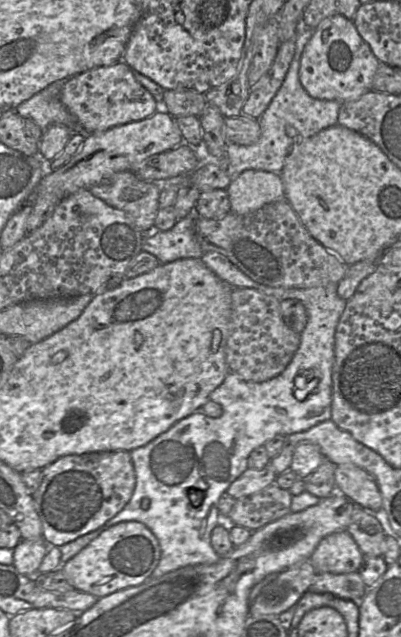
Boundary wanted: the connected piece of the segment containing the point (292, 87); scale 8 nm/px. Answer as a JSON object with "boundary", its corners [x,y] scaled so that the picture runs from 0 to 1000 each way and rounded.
{"boundary":[[[771,42],[761,44],[736,61],[736,85],[708,127],[658,177],[643,185],[651,203],[646,220],[631,228],[576,224],[566,229],[566,267],[579,278],[613,267],[698,273],[713,246],[736,228],[788,212],[800,204],[840,195],[850,162],[778,154],[758,141],[746,126],[751,86],[778,58],[781,49]]]}

